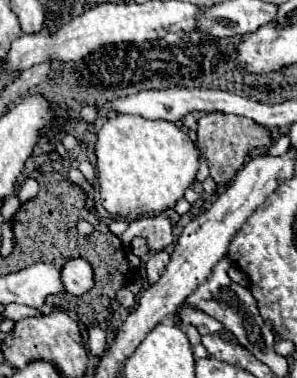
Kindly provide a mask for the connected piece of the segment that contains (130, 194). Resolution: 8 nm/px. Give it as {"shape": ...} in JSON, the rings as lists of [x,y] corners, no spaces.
{"shape":[[[117,114],[101,126],[97,134],[95,154],[97,154],[97,178],[101,186],[99,188],[101,204],[109,214],[121,218],[163,214],[165,210],[173,208],[177,200],[183,198],[183,192],[193,184],[199,166],[197,162],[199,154],[193,142],[173,122],[145,120],[141,116],[127,116],[127,114]]]}

